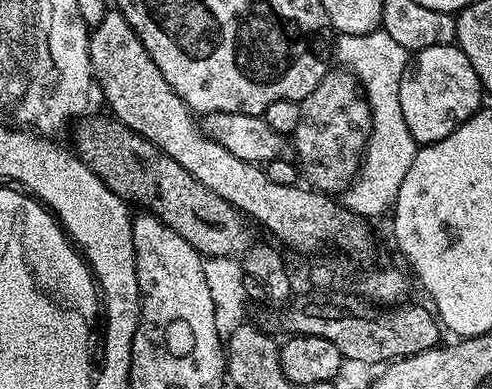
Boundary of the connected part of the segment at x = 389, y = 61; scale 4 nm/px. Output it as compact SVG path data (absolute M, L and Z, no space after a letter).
M383 30L370 31L360 35L339 35L333 43L333 55L340 59L342 66L355 74L359 84L363 86L363 94L367 96L367 103L371 107L371 136L367 139L367 148L363 150L363 161L359 165L359 173L351 186L342 192L343 206L350 208L356 215L362 215L368 221L374 221L378 215L383 215L392 210L395 198L401 189L401 181L405 181L405 173L409 173L409 165L413 165L413 157L417 144L413 133L409 133L409 125L405 125L405 117L401 117L401 77L405 73L409 62L409 53L389 33Z

